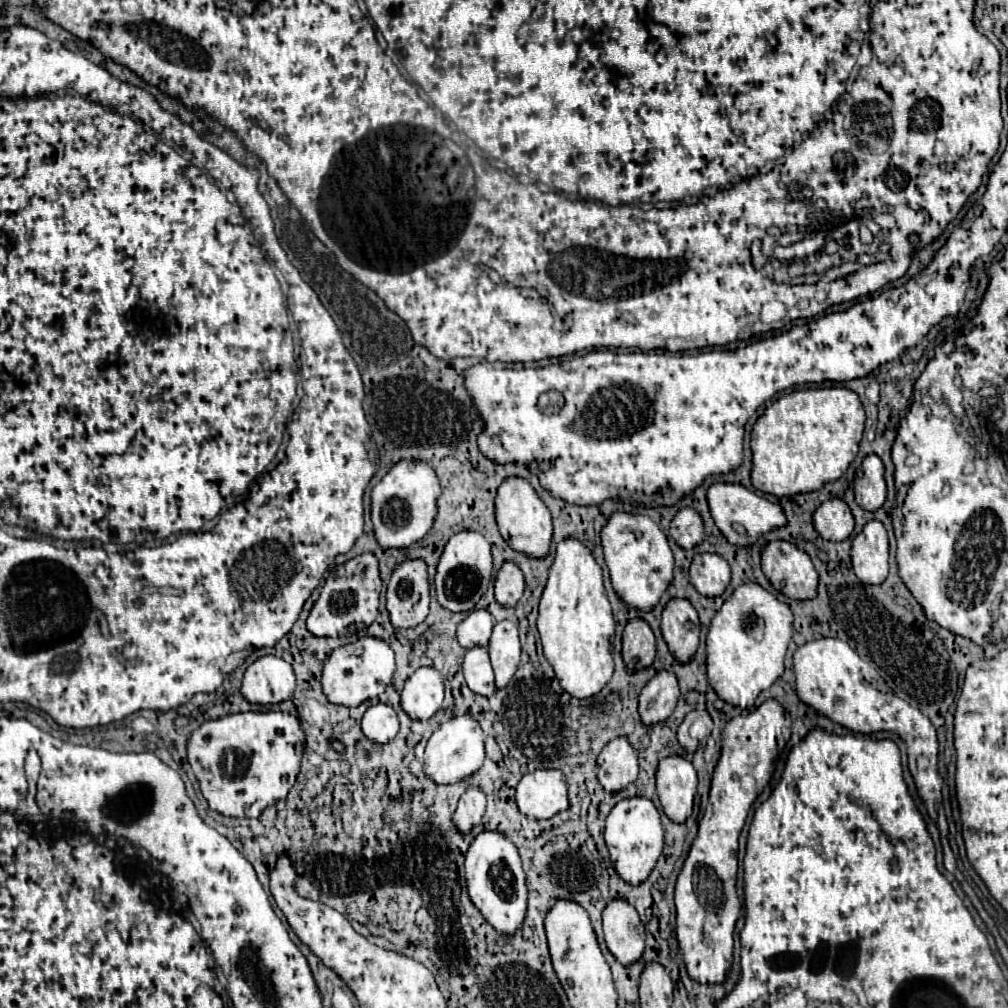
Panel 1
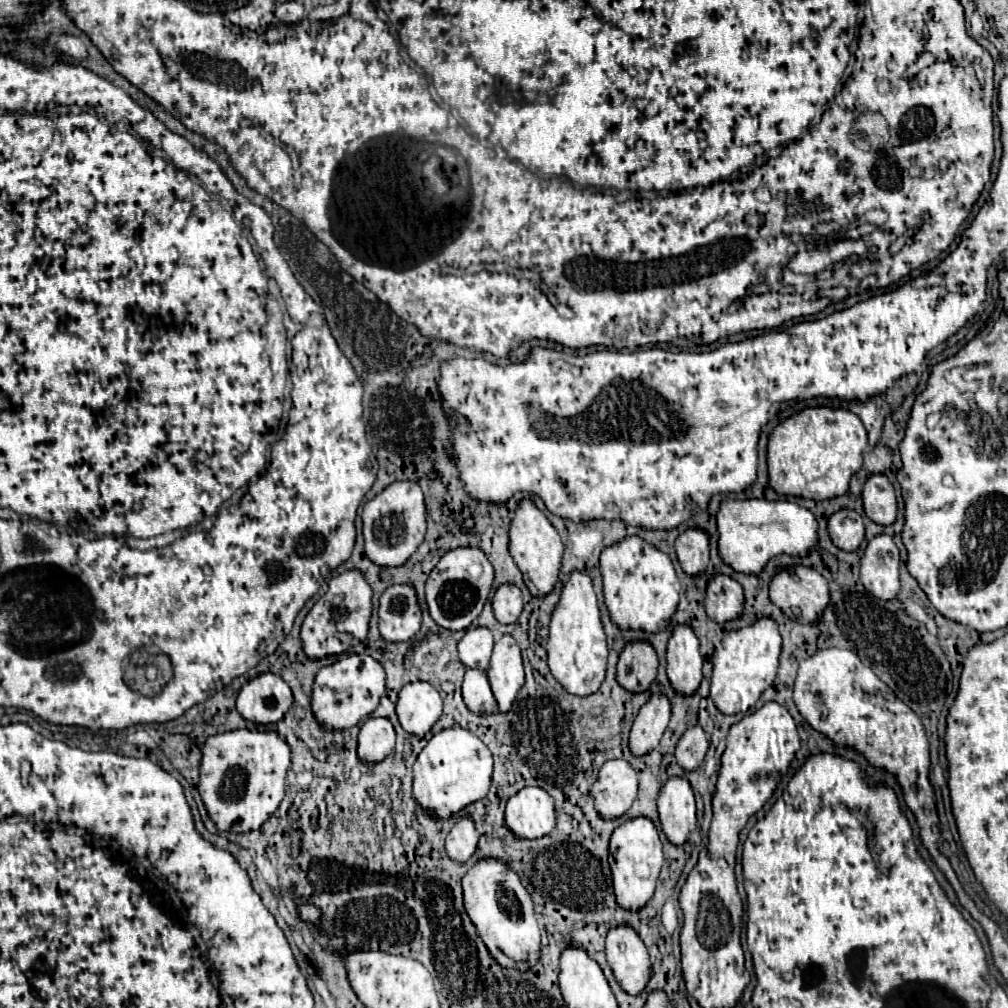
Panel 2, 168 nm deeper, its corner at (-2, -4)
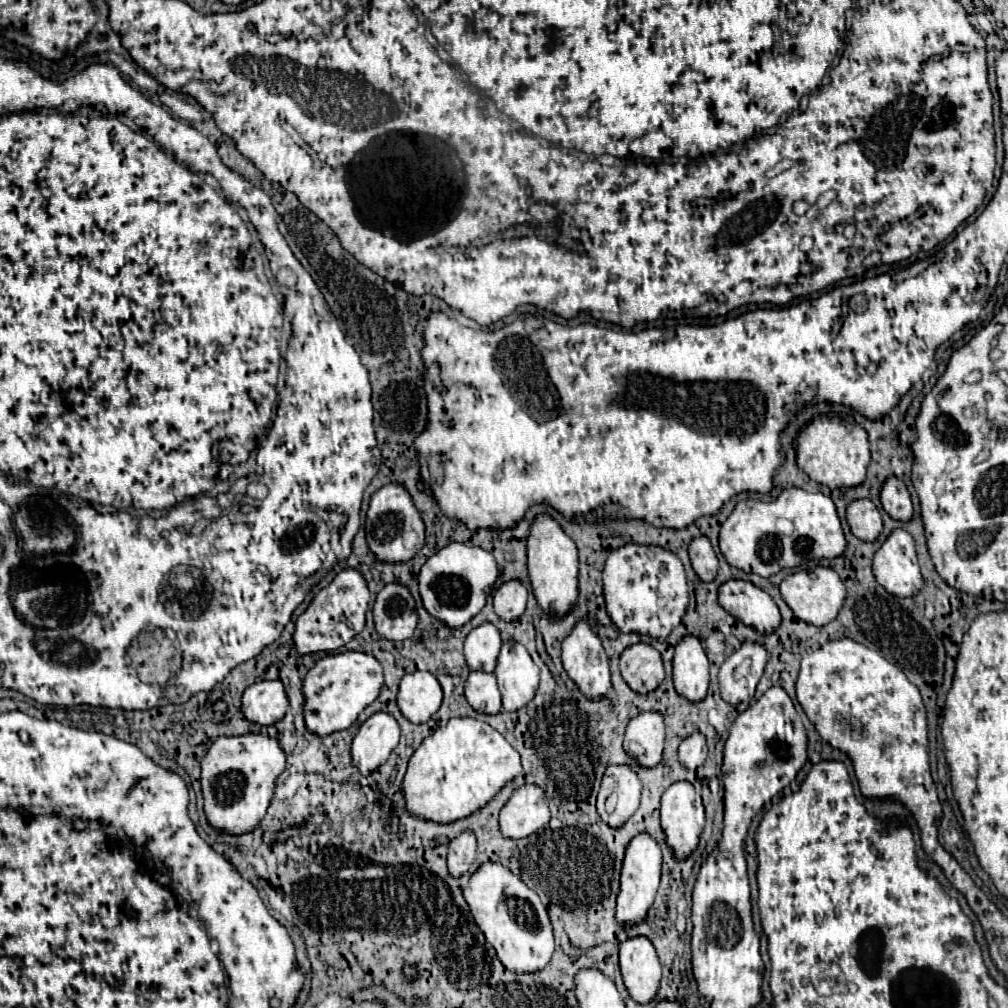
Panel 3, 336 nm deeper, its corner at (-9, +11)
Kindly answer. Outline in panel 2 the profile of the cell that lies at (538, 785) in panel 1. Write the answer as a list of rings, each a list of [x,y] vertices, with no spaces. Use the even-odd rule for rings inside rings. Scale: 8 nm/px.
[[[524,787],[506,805],[506,827],[520,839],[538,839],[556,825],[554,797],[542,787]]]

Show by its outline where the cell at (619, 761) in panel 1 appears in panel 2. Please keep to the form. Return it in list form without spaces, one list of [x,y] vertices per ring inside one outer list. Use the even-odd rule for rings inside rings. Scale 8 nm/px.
[[[610,759],[602,765],[598,779],[592,787],[596,811],[604,819],[616,819],[624,815],[638,791],[638,775],[634,767],[624,759]]]

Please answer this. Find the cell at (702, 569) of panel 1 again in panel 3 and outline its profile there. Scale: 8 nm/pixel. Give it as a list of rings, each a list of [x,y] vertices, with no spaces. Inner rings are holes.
[[[729,580],[719,588],[719,604],[739,622],[759,634],[771,634],[781,624],[781,612],[773,598],[743,580]]]

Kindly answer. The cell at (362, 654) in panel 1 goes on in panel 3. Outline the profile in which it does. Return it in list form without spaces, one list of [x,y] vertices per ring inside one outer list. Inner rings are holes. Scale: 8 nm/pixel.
[[[341,652],[321,658],[303,678],[303,716],[309,732],[329,736],[349,728],[357,716],[379,696],[383,684],[383,668],[375,656],[363,652]]]

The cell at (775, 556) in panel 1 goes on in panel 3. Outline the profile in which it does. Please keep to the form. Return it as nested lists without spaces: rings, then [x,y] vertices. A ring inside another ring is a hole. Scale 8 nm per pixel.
[[[817,566],[813,570],[799,570],[799,572],[791,574],[789,578],[785,578],[781,582],[781,596],[799,620],[813,624],[813,626],[825,626],[837,618],[837,614],[845,602],[847,590],[833,568]]]

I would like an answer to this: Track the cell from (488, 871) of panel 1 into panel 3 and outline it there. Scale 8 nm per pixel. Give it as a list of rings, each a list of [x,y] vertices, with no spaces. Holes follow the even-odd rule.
[[[483,864],[483,868],[471,876],[467,888],[463,890],[463,898],[469,904],[475,924],[495,948],[497,958],[507,970],[531,974],[541,972],[549,964],[555,944],[547,908],[541,904],[539,896],[531,892],[531,888],[527,888],[507,866]]]

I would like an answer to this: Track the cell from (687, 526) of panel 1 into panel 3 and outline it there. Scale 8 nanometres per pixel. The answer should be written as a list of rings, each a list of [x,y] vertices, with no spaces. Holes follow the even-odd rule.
[[[699,536],[691,542],[689,556],[691,556],[691,564],[699,580],[713,582],[717,578],[717,556],[707,536]]]

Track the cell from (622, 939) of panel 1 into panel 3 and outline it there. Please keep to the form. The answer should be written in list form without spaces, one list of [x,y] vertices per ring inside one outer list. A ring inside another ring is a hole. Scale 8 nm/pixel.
[[[629,938],[619,946],[619,962],[625,988],[639,1004],[655,1000],[661,980],[661,964],[649,938]]]

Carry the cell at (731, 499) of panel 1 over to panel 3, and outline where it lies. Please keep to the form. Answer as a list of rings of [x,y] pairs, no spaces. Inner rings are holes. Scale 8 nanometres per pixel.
[[[787,488],[773,502],[743,500],[721,526],[719,548],[729,566],[745,574],[769,578],[783,568],[797,568],[813,560],[833,560],[847,548],[847,540],[835,504],[821,492]]]

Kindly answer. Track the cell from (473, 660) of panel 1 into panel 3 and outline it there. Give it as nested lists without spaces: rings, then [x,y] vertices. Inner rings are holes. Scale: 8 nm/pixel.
[[[471,672],[465,684],[465,698],[475,712],[481,714],[501,712],[501,694],[493,674]]]

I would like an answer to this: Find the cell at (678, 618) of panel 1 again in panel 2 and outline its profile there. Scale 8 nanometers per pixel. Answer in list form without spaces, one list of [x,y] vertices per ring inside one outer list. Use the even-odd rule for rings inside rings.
[[[678,623],[672,631],[672,637],[668,639],[668,679],[672,683],[672,687],[676,687],[676,691],[680,691],[682,695],[690,695],[698,689],[700,681],[702,681],[702,655],[698,651],[700,643],[698,637],[694,633],[694,629],[690,625]]]

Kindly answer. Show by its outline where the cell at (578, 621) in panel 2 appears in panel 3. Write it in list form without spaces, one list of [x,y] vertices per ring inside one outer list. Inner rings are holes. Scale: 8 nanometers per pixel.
[[[583,618],[571,632],[571,636],[567,636],[567,640],[563,640],[563,668],[567,672],[567,676],[577,684],[577,688],[581,690],[583,696],[587,696],[589,700],[601,700],[607,696],[607,692],[611,690],[611,676],[609,676],[609,660],[607,654],[601,646],[601,640],[597,638],[593,624]]]

